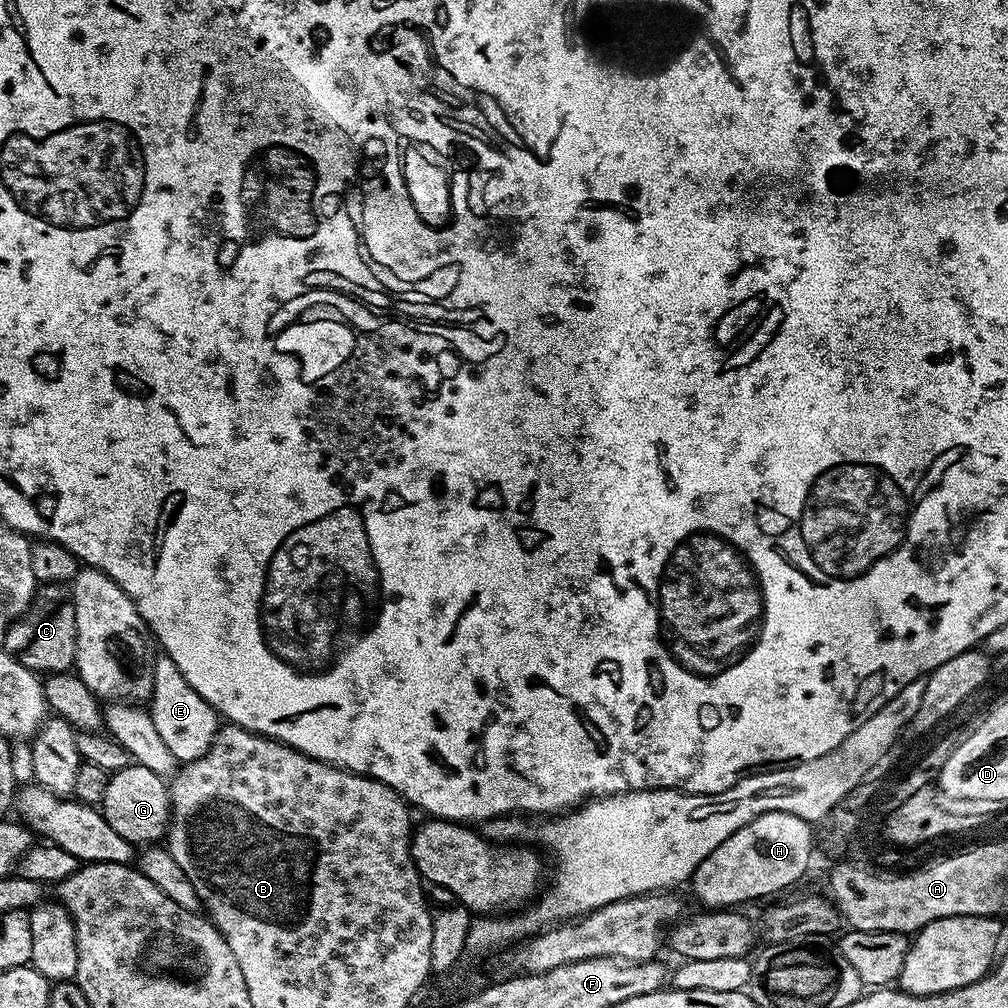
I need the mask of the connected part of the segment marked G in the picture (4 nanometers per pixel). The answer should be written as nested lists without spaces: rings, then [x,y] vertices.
[[[135,762],[108,777],[106,794],[102,803],[106,822],[122,838],[134,846],[152,846],[165,839],[168,825],[172,819],[172,798],[165,777],[146,770],[146,766]]]

